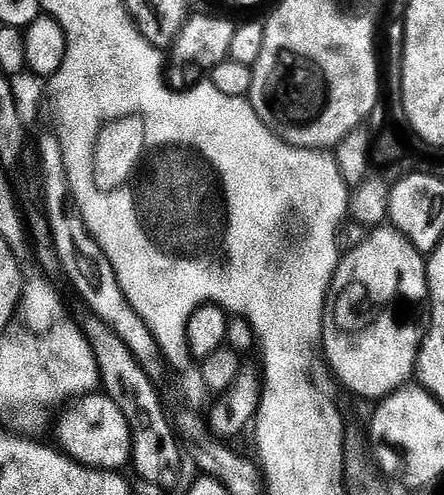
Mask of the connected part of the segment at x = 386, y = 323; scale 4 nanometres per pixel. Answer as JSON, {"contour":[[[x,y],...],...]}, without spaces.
{"contour":[[[391,226],[373,230],[352,252],[341,258],[336,276],[328,293],[324,312],[322,355],[328,358],[328,367],[340,378],[348,391],[364,399],[379,401],[400,390],[413,378],[416,358],[426,330],[428,302],[428,268],[425,256],[405,235]]]}

